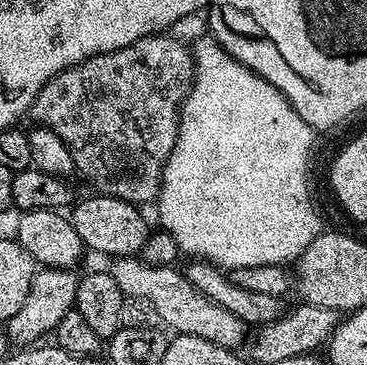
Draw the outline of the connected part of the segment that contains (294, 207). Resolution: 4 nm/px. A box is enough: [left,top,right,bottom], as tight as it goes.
[159,38,321,270]

